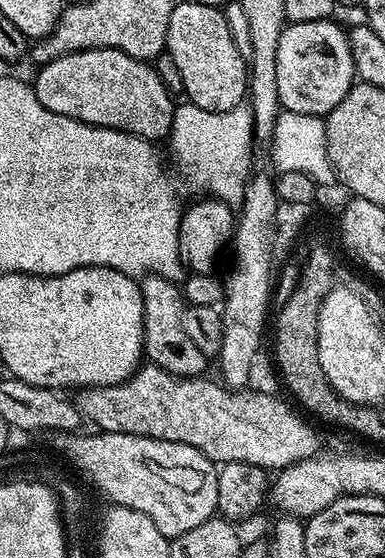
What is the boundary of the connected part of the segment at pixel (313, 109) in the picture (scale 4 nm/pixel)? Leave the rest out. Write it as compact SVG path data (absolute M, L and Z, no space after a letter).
M323 19L322 21L306 21L305 23L288 23L278 40L277 53L277 83L278 83L278 97L280 98L281 108L285 111L293 111L299 115L319 115L326 117L334 109L334 105L338 105L338 101L342 101L342 97L346 97L346 93L350 93L352 84L357 82L358 76L356 74L356 66L354 65L354 57L352 56L352 45L350 42L350 35L347 30L336 24L332 19Z

